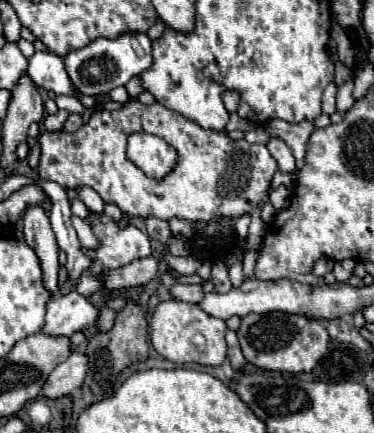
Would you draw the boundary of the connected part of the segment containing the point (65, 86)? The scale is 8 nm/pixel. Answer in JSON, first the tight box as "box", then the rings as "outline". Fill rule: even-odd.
{"box":[28,51,96,107],"outline":[[[36,51],[28,59],[28,75],[38,87],[44,87],[47,91],[55,92],[56,95],[74,95],[84,107],[92,107],[96,103],[96,97],[82,97],[73,90],[64,66],[64,59],[58,55]]]}

